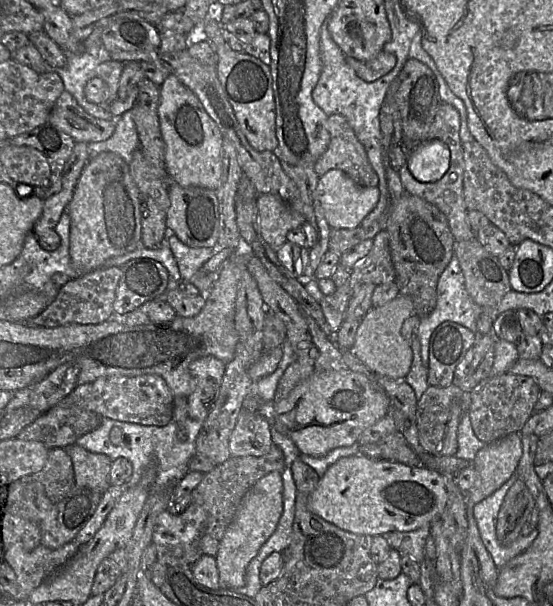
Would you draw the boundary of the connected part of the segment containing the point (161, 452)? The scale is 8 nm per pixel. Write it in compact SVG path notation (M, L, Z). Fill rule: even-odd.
M104 417L101 425L80 437L76 444L93 453L107 455L112 461L119 457L127 458L133 466L133 474L127 482L129 486L139 483L146 469L152 464L157 464L157 476L152 491L177 484L189 471L188 463L192 456L197 453L196 439L202 429L204 421L188 418L186 421L186 438L181 440L178 437L178 428L175 421L165 426L142 425L138 423L125 422ZM114 427L120 427L123 432L123 439L120 443L111 440L110 433Z

